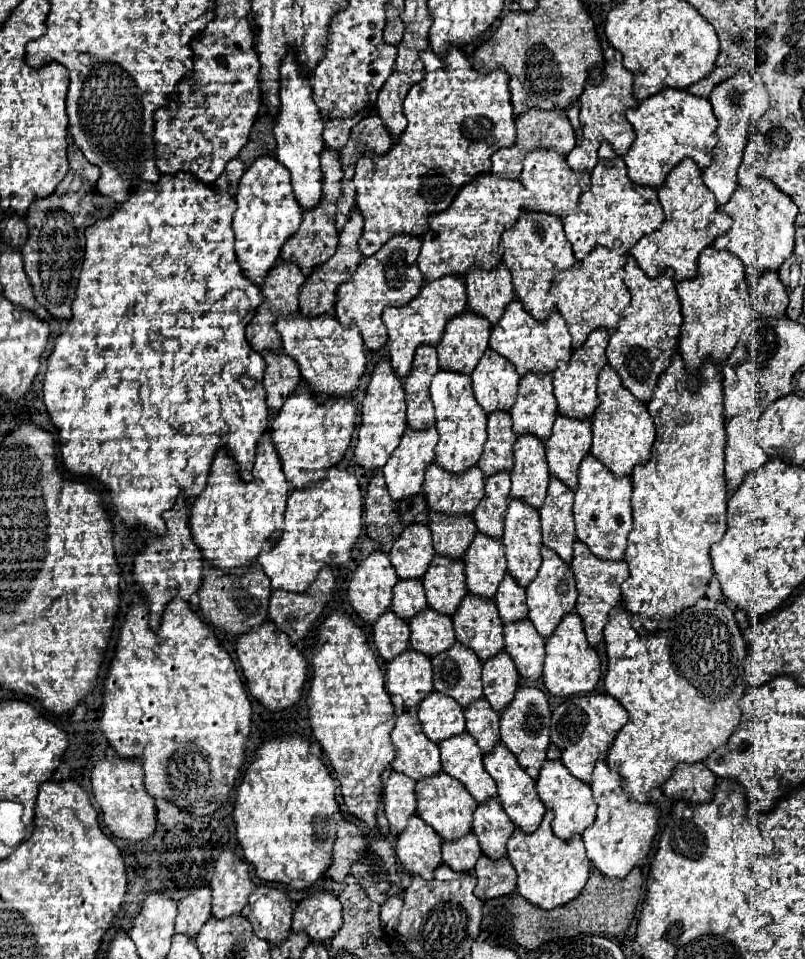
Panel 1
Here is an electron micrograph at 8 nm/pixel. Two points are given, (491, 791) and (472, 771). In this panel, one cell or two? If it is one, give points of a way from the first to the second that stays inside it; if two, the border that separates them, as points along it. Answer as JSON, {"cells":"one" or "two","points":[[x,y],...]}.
{"cells":"one","points":[[489,789],[478,786]]}

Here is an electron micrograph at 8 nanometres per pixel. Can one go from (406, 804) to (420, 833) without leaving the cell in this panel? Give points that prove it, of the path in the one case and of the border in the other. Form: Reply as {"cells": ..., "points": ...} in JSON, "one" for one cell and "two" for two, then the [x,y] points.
{"cells":"two","points":[[395,837],[401,834],[401,832],[403,832],[403,830],[405,830],[405,828],[408,826],[409,818],[418,813]]}

